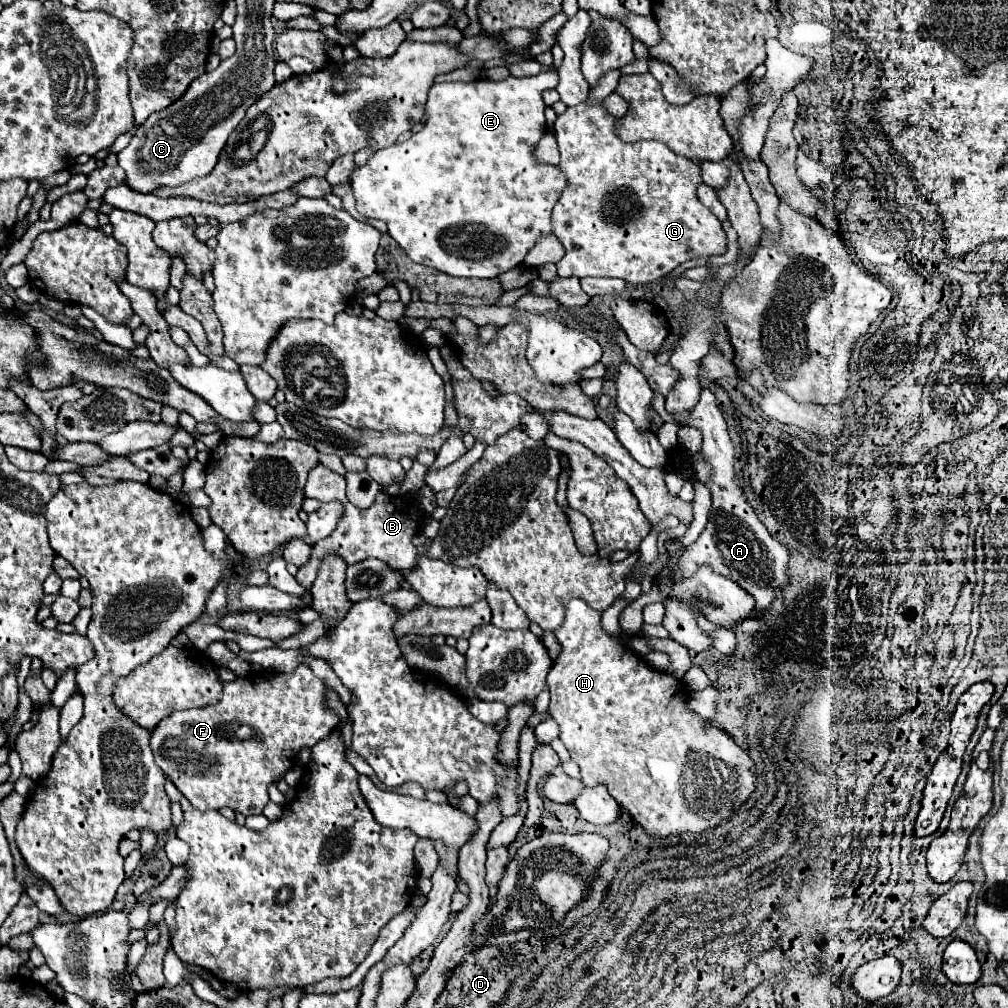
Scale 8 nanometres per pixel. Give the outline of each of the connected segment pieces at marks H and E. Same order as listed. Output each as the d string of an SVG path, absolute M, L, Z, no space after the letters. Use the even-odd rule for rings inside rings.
M575 598L569 604L565 604L565 622L559 630L555 630L555 636L561 644L561 654L557 656L551 672L547 674L547 684L551 690L551 704L549 704L549 712L553 716L553 720L561 726L561 742L569 748L573 760L581 766L581 780L585 782L585 786L597 786L603 784L609 794L617 800L617 804L621 808L625 808L631 818L643 826L643 830L651 836L651 838L671 838L671 836L681 836L681 834L691 834L691 836L701 836L711 832L715 826L729 822L729 818L749 800L749 796L755 790L757 784L757 776L755 776L755 762L749 758L749 754L739 748L733 738L719 728L719 724L701 718L697 712L693 712L687 706L687 694L685 686L681 684L679 678L673 678L671 674L653 670L651 666L647 666L647 662L641 656L633 656L633 652L623 646L621 642L617 642L617 638L609 636L603 628L601 628L601 612L593 610L591 606L587 606L583 600Z
M549 70L549 72L541 72L537 76L531 78L515 78L509 76L503 82L495 82L495 80L473 80L473 82L443 82L443 84L433 84L429 90L429 98L427 98L427 122L423 126L423 130L419 130L417 134L413 134L407 142L403 144L393 144L389 148L377 150L375 156L361 168L357 168L351 176L351 188L353 188L353 196L355 196L355 206L357 210L367 216L367 218L379 218L383 222L387 222L389 226L389 234L391 238L407 252L407 256L423 266L435 268L443 274L451 274L451 272L467 272L467 274L457 274L457 276L465 276L465 278L495 278L515 266L519 266L523 262L523 258L527 256L527 252L535 246L535 242L547 234L553 232L551 226L551 210L555 206L555 202L559 200L559 194L563 192L563 186L567 186L567 178L563 178L563 172L559 170L559 166L549 166L545 162L539 162L533 154L535 144L543 138L543 124L545 124L545 104L541 98L543 90L555 89L559 84L559 76L557 70Z

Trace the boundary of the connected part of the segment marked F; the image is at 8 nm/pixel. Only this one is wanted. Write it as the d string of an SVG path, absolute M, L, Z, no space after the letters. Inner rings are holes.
M299 666L291 674L267 672L265 676L261 674L261 680L259 676L245 676L235 682L223 682L223 698L219 706L181 710L159 722L151 734L155 762L191 806L201 812L221 810L227 806L243 816L261 814L269 802L269 784L275 784L283 772L295 764L301 748L315 746L339 724L337 714L323 706L323 694L323 682L307 666Z

